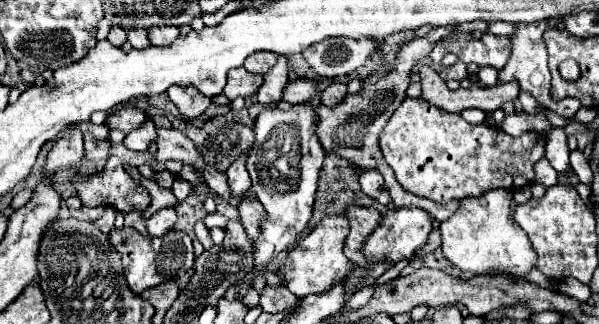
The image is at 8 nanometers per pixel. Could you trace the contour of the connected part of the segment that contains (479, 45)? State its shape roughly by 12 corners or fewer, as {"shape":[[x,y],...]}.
{"shape":[[466,32],[442,38],[430,52],[440,64],[448,54],[500,70],[510,56],[506,36]]}

